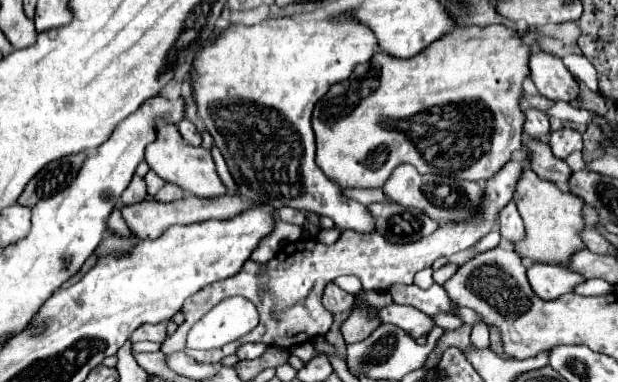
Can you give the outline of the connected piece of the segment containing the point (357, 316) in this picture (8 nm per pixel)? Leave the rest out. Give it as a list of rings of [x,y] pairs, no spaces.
[[[363,305],[361,309],[353,311],[351,317],[341,325],[341,335],[345,339],[345,343],[357,343],[361,339],[365,339],[367,335],[371,335],[371,331],[379,325],[379,319],[367,319],[367,307],[369,305]]]

